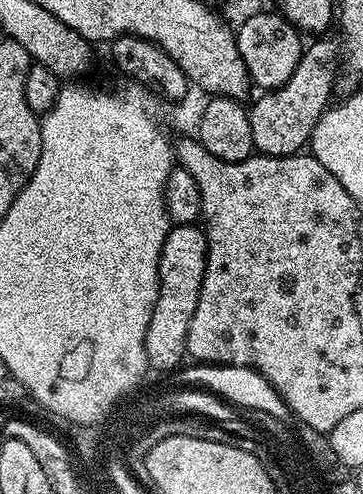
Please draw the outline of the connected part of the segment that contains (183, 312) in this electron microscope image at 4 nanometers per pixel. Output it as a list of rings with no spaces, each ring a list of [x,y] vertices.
[[[172,224],[159,256],[159,294],[145,335],[147,364],[152,370],[178,370],[187,357],[187,336],[207,266],[207,235],[198,224]]]

